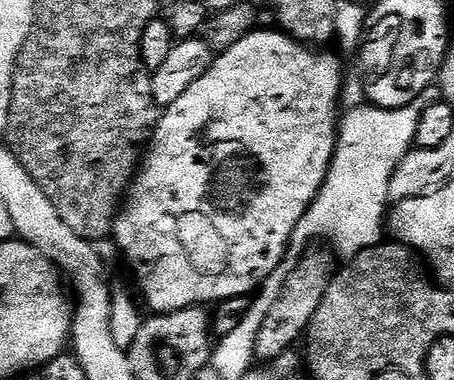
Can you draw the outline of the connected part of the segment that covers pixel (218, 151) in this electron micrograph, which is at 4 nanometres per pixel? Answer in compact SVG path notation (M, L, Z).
M255 29L255 30L253 30L253 32L252 32L252 33L250 33L250 34L249 34L249 35L248 35L248 36L247 36L247 37L243 37L243 41L239 41L239 42L237 42L237 43L236 43L236 45L231 45L231 49L227 49L227 50L226 50L226 51L222 51L222 52L220 52L220 54L218 54L218 55L217 55L217 56L216 56L216 58L214 58L214 61L213 61L213 64L211 64L211 66L210 66L210 67L209 67L209 68L208 68L208 69L207 69L207 73L203 73L203 77L199 77L199 81L195 81L195 85L191 85L191 89L187 89L187 93L183 93L183 97L179 97L179 101L175 101L175 102L174 102L174 103L172 103L172 105L170 105L170 106L169 106L169 107L167 107L167 108L164 108L164 110L162 110L162 111L161 111L161 112L160 112L160 115L159 115L159 118L158 118L158 121L157 121L157 127L156 127L156 129L154 129L154 131L153 131L153 138L152 138L152 139L150 139L150 140L149 140L149 142L148 142L148 144L147 144L147 150L146 150L146 151L145 151L145 152L144 152L144 155L143 155L143 158L142 158L142 160L141 160L141 162L140 162L140 164L139 164L139 166L138 166L138 169L137 169L137 174L136 174L136 175L134 175L134 176L133 176L133 182L132 182L132 183L130 183L130 185L129 185L129 189L128 189L128 192L127 192L127 194L126 194L126 196L125 196L125 198L124 198L124 200L123 200L123 206L122 206L122 207L121 207L121 208L120 208L120 210L118 210L118 213L117 213L117 217L116 217L116 219L114 219L114 221L113 221L113 233L112 233L112 238L113 238L113 239L114 239L114 240L116 240L116 239L117 239L117 247L118 247L118 249L119 249L119 250L121 250L121 251L122 251L122 253L123 253L123 254L125 254L125 255L126 255L126 257L127 257L127 258L129 258L129 259L130 259L130 261L131 261L131 262L133 262L133 271L134 271L134 273L135 273L135 274L137 274L137 279L138 279L138 281L139 281L139 282L141 282L141 291L142 291L142 293L143 293L143 294L145 294L145 303L146 303L146 304L145 304L145 303L144 303L144 306L145 306L145 307L146 307L146 308L148 308L148 307L147 307L147 306L149 306L149 307L150 307L150 308L149 308L149 309L148 309L148 310L149 310L149 311L150 311L150 312L153 312L153 313L164 313L164 312L166 312L166 311L182 311L182 310L183 310L183 309L187 309L187 308L188 308L188 307L196 307L196 306L198 306L198 305L216 305L216 304L218 304L218 303L221 303L221 302L223 302L223 301L224 301L224 299L234 299L234 298L235 298L235 297L239 297L239 296L240 296L240 295L244 295L244 296L246 296L246 297L249 297L249 296L252 296L252 295L253 295L253 294L254 294L254 292L256 292L256 291L257 291L257 290L258 290L258 288L260 288L260 286L261 286L261 284L262 284L262 283L264 283L264 282L265 282L265 278L267 278L267 276L269 276L269 274L270 274L270 273L271 273L271 272L272 272L272 271L273 271L273 270L275 270L275 269L276 269L276 268L277 268L277 267L278 267L278 266L279 266L279 264L281 264L281 262L283 262L283 261L284 261L284 259L285 259L285 253L286 253L286 251L288 251L288 250L290 250L290 247L291 247L291 240L292 240L292 239L293 239L293 230L294 230L294 229L295 229L295 225L299 225L299 221L300 221L300 220L301 220L301 218L302 218L302 217L303 217L303 213L307 213L307 209L308 209L308 208L309 208L309 207L310 207L310 205L312 205L312 203L313 203L313 199L314 199L314 197L316 197L316 195L317 195L317 194L318 194L318 193L319 193L319 189L320 189L320 188L321 188L321 186L322 186L322 185L323 185L323 181L324 181L324 180L325 180L325 178L326 178L326 177L327 177L327 173L328 173L328 172L329 172L329 166L330 166L330 165L331 165L331 161L332 161L332 160L333 160L333 150L334 150L334 149L335 149L335 148L336 148L336 147L337 147L337 129L338 129L338 126L339 126L339 110L338 110L338 111L337 111L337 103L338 103L338 107L339 107L339 100L340 100L340 99L341 99L341 89L342 89L342 86L343 86L343 74L342 74L342 75L341 75L341 59L340 59L340 57L341 57L341 58L342 58L342 56L341 56L341 55L340 55L340 54L337 54L337 55L338 55L338 56L337 56L337 55L332 55L332 53L331 53L331 52L329 52L329 49L321 49L321 50L318 50L318 51L321 51L321 52L319 52L319 53L318 53L318 55L316 55L316 53L315 53L315 52L313 52L313 51L316 51L316 50L314 50L314 48L313 48L313 47L312 47L312 46L309 46L309 45L306 45L306 44L303 44L303 43L298 43L298 42L297 42L297 40L295 40L295 39L293 39L293 38L292 38L292 37L290 37L290 35L286 35L286 34L285 34L285 32L284 32L284 31L282 31L282 30L280 30L280 29L272 29L272 30L273 30L273 31L261 31L261 30L262 30L262 29Z

